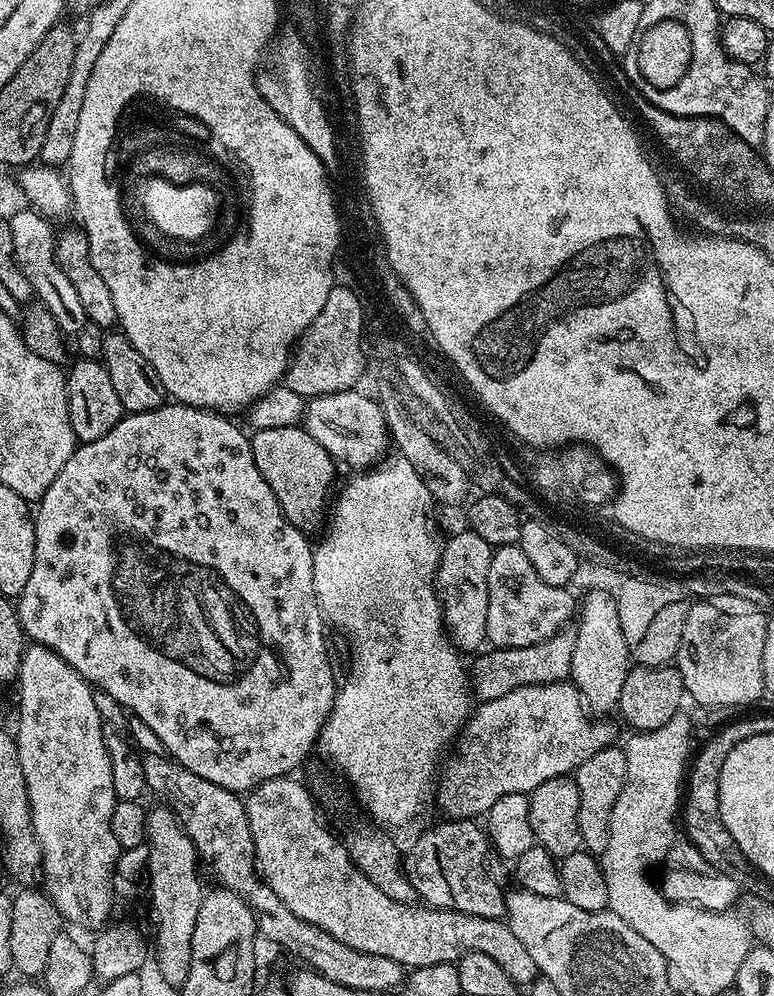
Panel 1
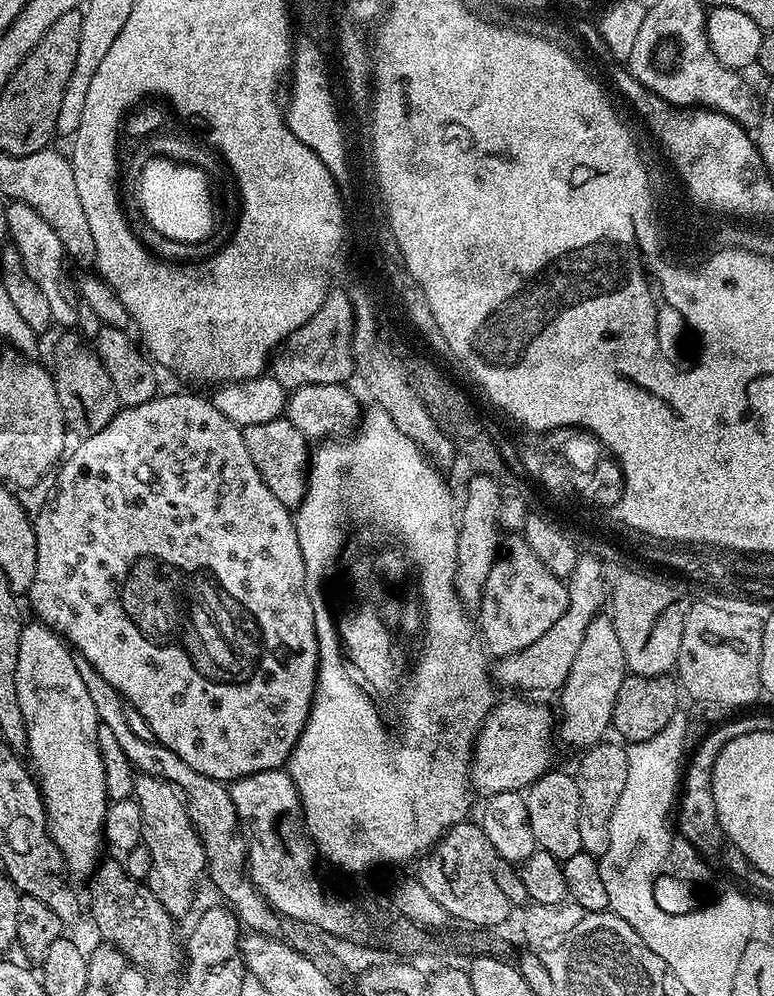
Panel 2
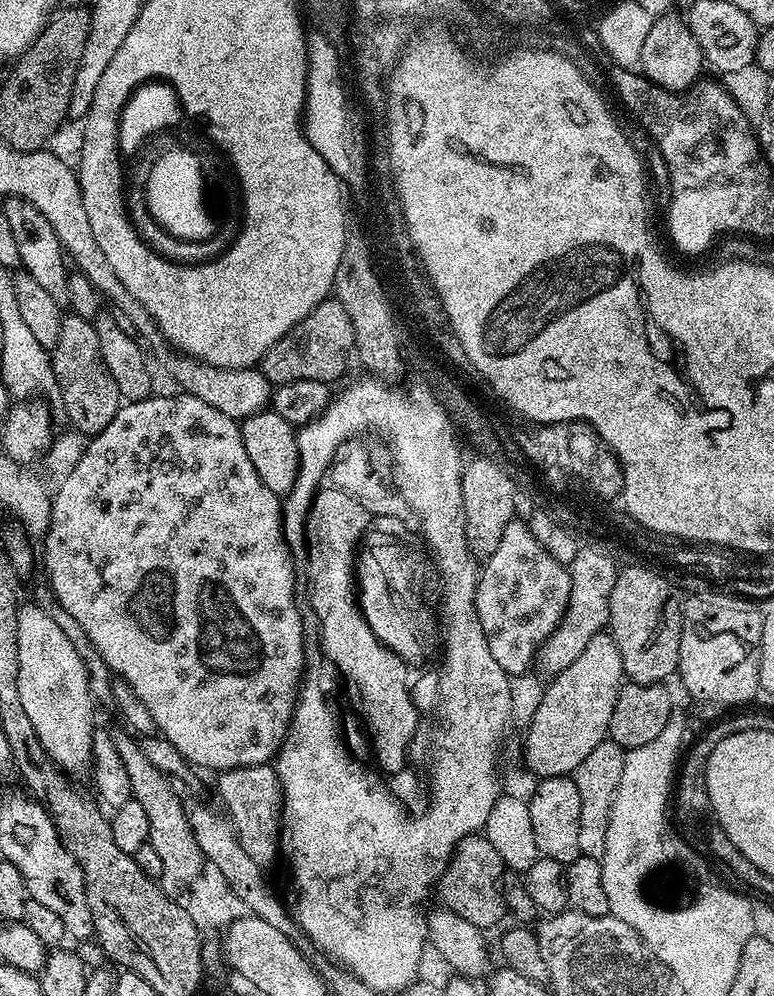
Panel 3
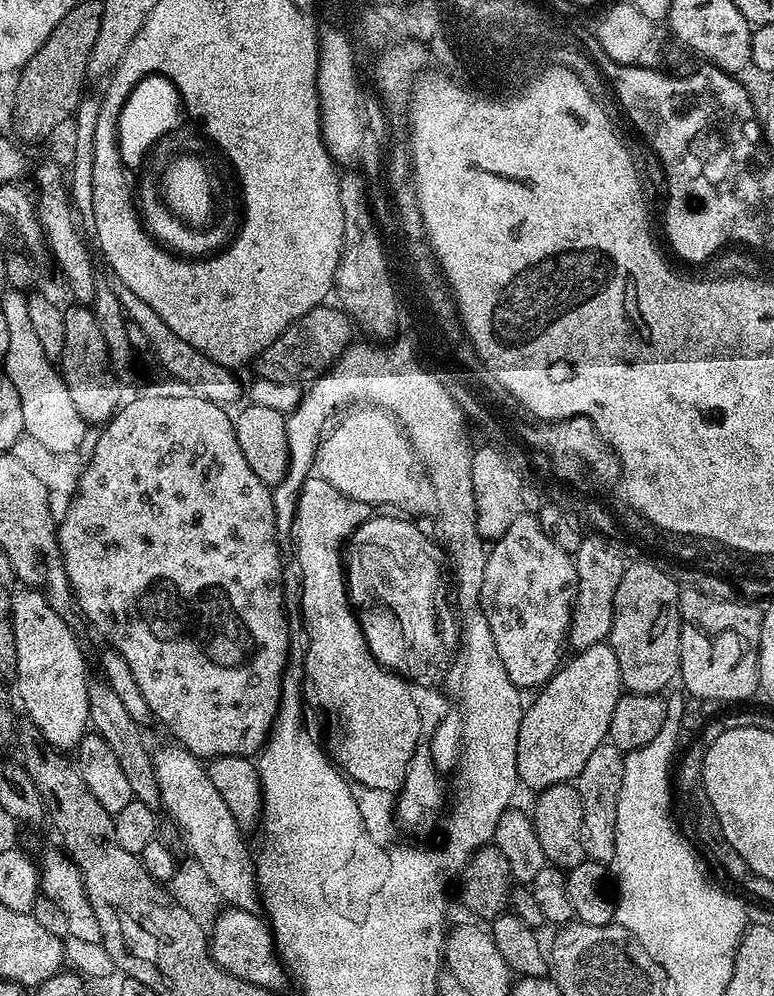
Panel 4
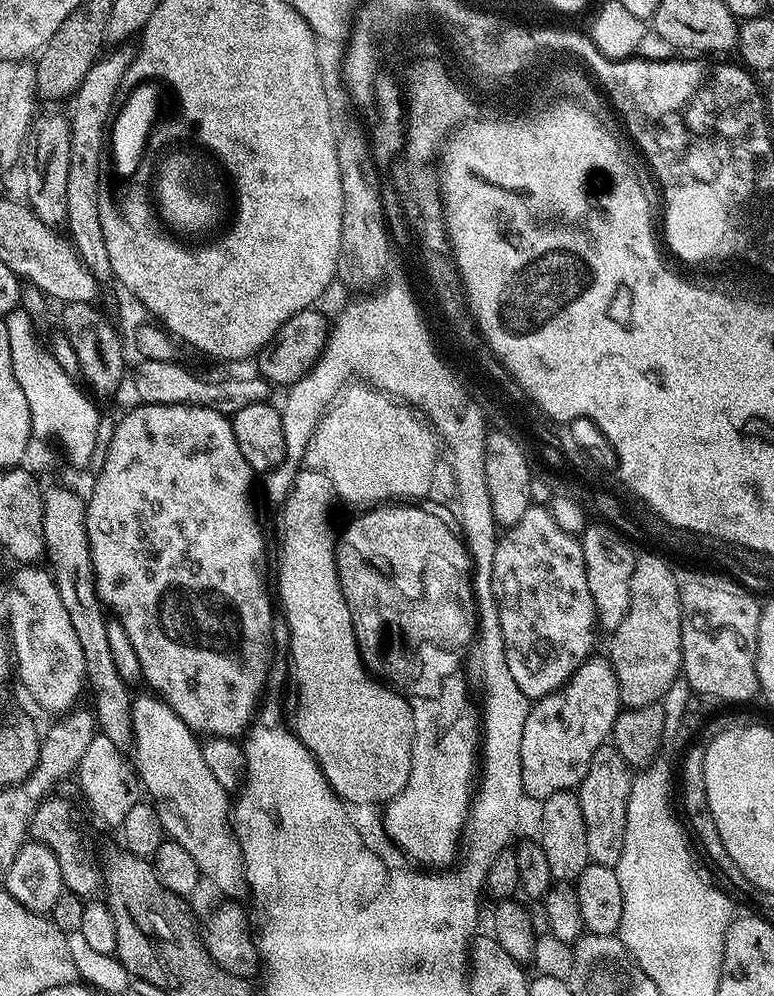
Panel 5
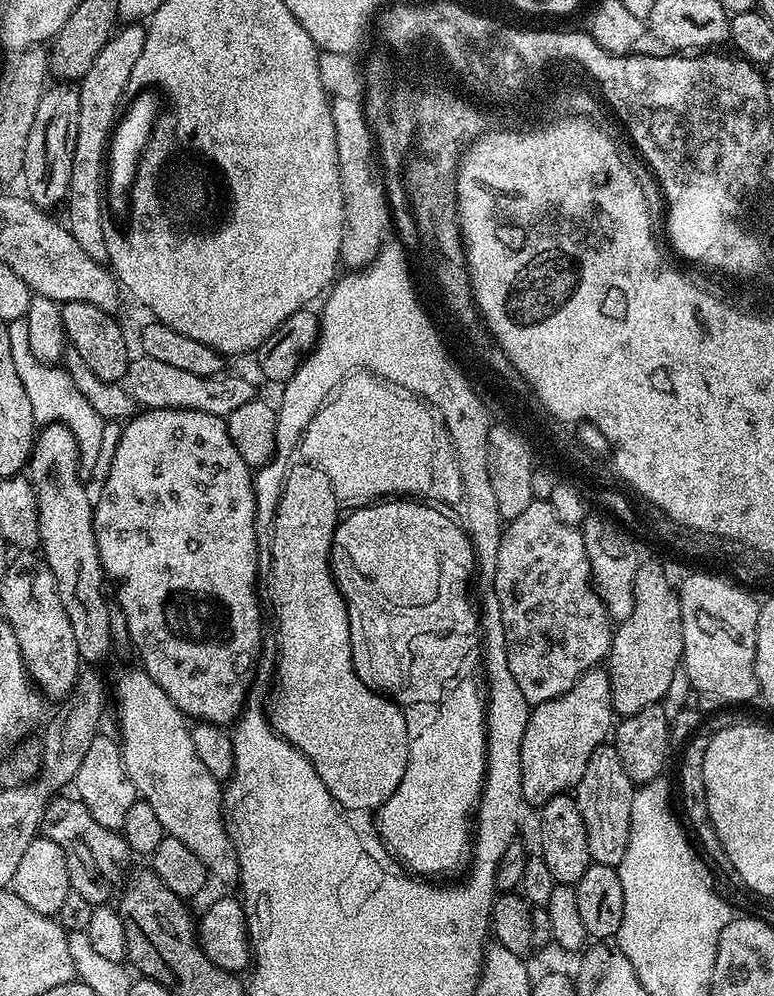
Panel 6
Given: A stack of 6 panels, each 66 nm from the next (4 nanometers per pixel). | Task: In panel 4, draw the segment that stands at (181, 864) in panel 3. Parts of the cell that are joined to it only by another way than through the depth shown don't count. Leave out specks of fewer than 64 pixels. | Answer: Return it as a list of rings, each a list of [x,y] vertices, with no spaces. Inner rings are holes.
[[[104,678],[93,679],[88,685],[88,718],[94,731],[106,738],[110,750],[114,750],[122,770],[126,770],[133,797],[143,804],[159,805],[159,782],[153,764],[153,753],[148,750],[148,744],[140,733],[143,732],[142,726],[134,722],[134,718],[130,718],[126,706]]]

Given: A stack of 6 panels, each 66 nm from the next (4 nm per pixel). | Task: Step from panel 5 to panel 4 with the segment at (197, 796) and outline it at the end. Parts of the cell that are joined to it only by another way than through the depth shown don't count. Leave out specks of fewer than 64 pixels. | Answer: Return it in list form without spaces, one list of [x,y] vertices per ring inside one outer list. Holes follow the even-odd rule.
[[[169,744],[153,753],[153,764],[159,782],[160,804],[176,822],[199,871],[207,876],[229,906],[259,915],[262,901],[256,880],[253,853],[242,838],[243,831],[230,813],[229,806],[210,781],[205,765],[187,748]]]

